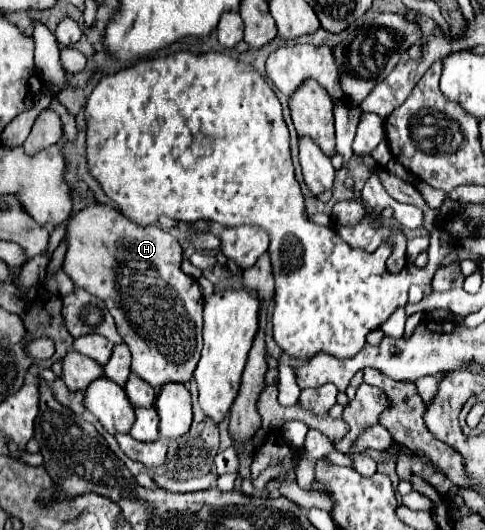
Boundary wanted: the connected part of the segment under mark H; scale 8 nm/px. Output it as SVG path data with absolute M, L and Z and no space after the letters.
M90 204L66 220L66 254L62 270L78 288L102 298L116 320L118 332L132 352L132 372L154 390L166 382L188 382L202 350L204 296L198 282L182 270L182 248L178 240L158 226L138 226L108 204Z

